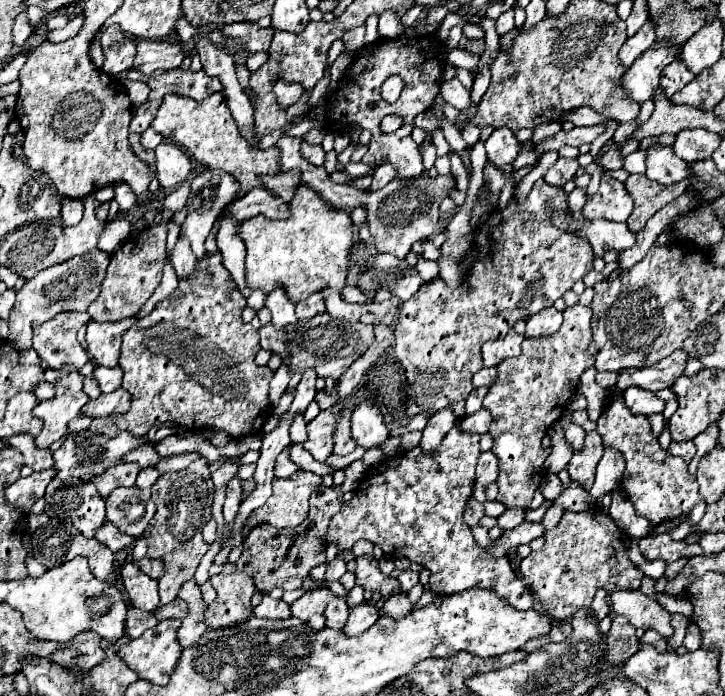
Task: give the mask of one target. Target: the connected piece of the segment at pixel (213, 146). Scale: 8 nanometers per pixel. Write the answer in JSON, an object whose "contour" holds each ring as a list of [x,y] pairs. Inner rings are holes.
{"contour":[[[220,91],[208,95],[204,101],[194,101],[194,99],[180,97],[180,95],[166,95],[150,127],[156,133],[164,135],[164,139],[180,147],[186,147],[186,151],[194,155],[194,159],[202,163],[206,169],[222,169],[234,175],[244,193],[250,191],[252,187],[262,187],[262,183],[258,183],[258,175],[280,173],[276,147],[270,147],[270,149],[250,147],[240,137],[238,127],[232,121],[232,115],[228,115],[228,107]]]}

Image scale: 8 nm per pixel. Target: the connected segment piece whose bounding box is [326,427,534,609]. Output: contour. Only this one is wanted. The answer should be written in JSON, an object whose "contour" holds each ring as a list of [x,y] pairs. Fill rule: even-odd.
{"contour":[[[454,427],[454,433],[446,435],[436,451],[422,453],[418,459],[398,455],[394,465],[390,461],[376,463],[368,469],[354,497],[342,503],[340,511],[332,517],[326,541],[334,543],[338,551],[348,551],[358,539],[366,539],[386,555],[408,557],[432,571],[432,591],[436,593],[452,595],[472,587],[494,589],[516,609],[532,609],[534,597],[524,579],[512,571],[506,557],[480,559],[482,549],[462,517],[474,485],[474,467],[480,457],[478,441],[478,433],[466,433]]]}

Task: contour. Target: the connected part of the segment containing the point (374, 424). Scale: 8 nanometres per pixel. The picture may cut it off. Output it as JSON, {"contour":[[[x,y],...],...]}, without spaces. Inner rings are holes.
{"contour":[[[364,399],[352,413],[352,437],[362,447],[378,447],[388,437],[388,427],[374,399]]]}

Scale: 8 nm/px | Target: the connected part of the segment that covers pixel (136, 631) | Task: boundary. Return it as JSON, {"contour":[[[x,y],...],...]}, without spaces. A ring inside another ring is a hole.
{"contour":[[[130,609],[130,611],[128,611],[128,619],[126,619],[126,633],[128,633],[128,637],[136,639],[136,637],[140,637],[146,629],[154,627],[156,623],[158,623],[158,619],[156,619],[152,613],[144,613],[144,611]]]}

